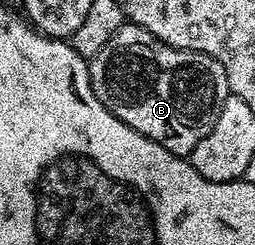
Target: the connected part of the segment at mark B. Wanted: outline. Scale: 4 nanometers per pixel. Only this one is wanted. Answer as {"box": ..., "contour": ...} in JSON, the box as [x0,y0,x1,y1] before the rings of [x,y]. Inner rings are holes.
{"box":[88,21,231,157],"contour":[[[129,21],[116,29],[112,41],[108,41],[108,45],[89,60],[88,66],[90,84],[96,97],[116,118],[136,129],[136,133],[183,157],[189,157],[192,149],[200,145],[200,140],[212,133],[212,125],[216,125],[216,117],[220,117],[220,109],[224,109],[224,101],[231,95],[228,77],[220,61],[199,51],[176,49],[148,33],[148,29]]]}

